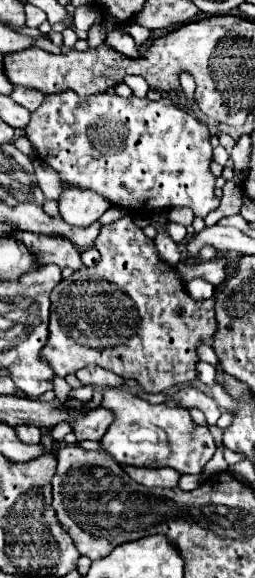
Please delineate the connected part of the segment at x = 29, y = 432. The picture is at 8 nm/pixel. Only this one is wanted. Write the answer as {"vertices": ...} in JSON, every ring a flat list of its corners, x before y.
{"vertices":[[28,424,16,426,16,434,26,444,38,444,40,442,40,436,42,436,42,432,40,432,38,426,28,426]]}

